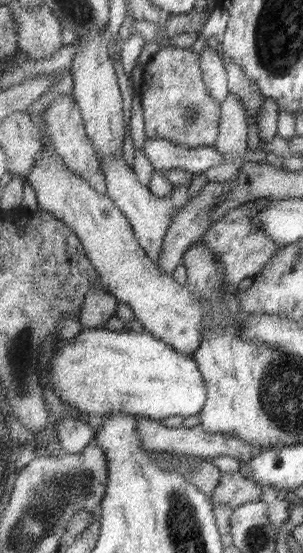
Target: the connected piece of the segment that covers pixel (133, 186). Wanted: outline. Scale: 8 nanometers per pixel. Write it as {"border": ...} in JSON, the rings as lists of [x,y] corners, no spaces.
{"border":[[[122,152],[102,157],[101,168],[107,177],[108,192],[106,194],[117,203],[117,206],[130,219],[129,223],[133,225],[137,240],[146,250],[146,253],[155,260],[160,259],[168,228],[173,225],[173,215],[191,200],[190,184],[175,186],[171,196],[158,197],[149,186],[142,185],[139,182],[134,167],[131,169],[128,167]]]}

